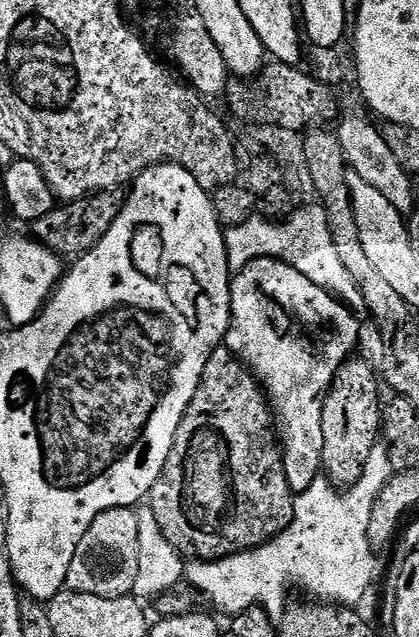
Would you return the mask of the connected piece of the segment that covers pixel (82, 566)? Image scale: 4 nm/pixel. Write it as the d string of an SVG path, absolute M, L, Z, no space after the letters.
M111 509L97 515L77 545L68 567L66 588L72 593L97 595L101 599L130 597L134 594L139 570L137 543L137 512L130 509Z

